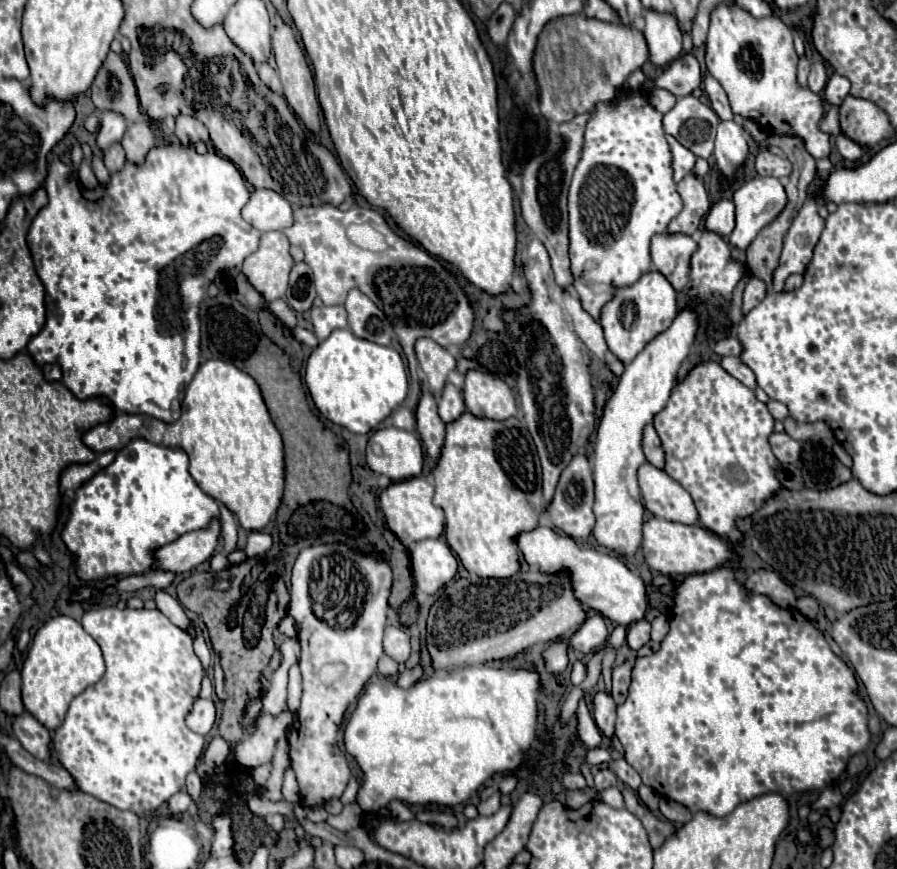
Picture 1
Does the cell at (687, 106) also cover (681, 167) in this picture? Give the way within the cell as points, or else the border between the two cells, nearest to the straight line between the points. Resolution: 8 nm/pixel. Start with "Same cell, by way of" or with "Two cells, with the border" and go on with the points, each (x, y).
Two cells, with the border (665, 134), (672, 135), (680, 145), (692, 151), (697, 158)

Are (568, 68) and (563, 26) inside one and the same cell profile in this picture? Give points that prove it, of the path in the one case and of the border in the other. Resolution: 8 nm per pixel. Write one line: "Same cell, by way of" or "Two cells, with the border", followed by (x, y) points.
Same cell, by way of (569, 47)

